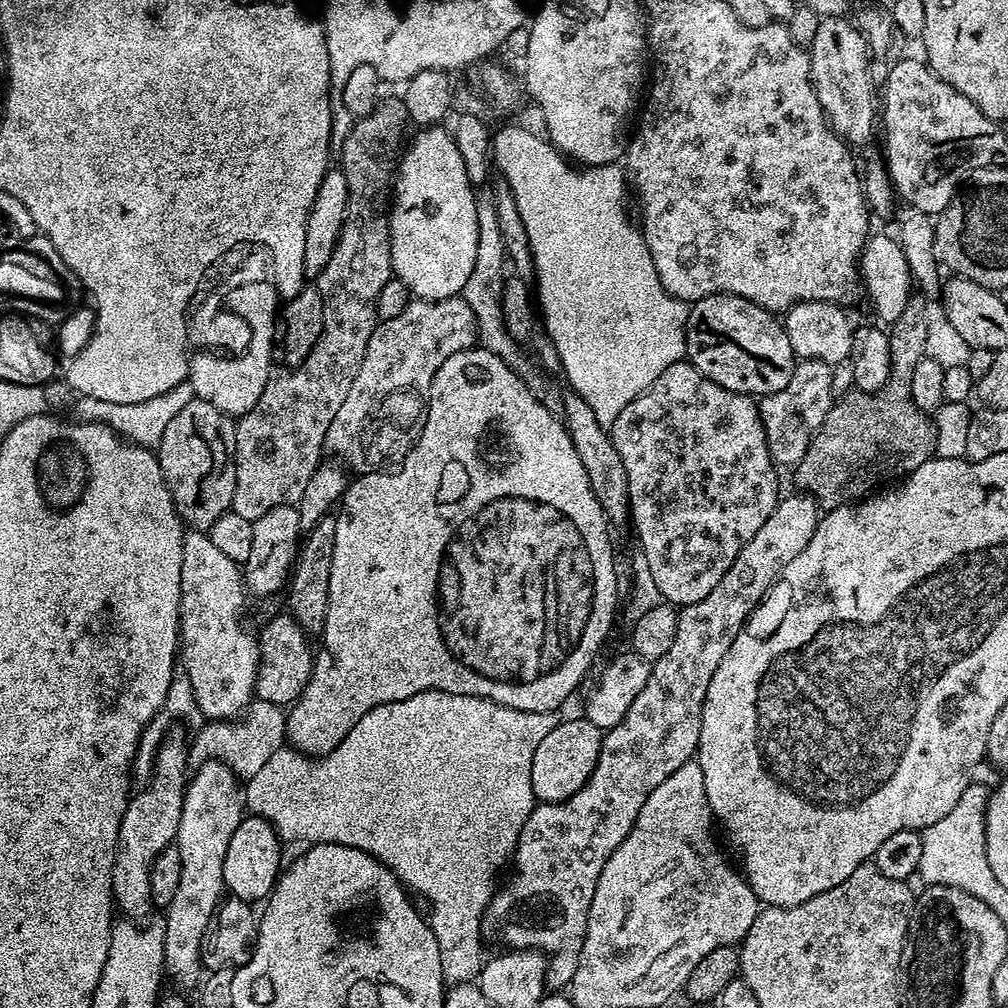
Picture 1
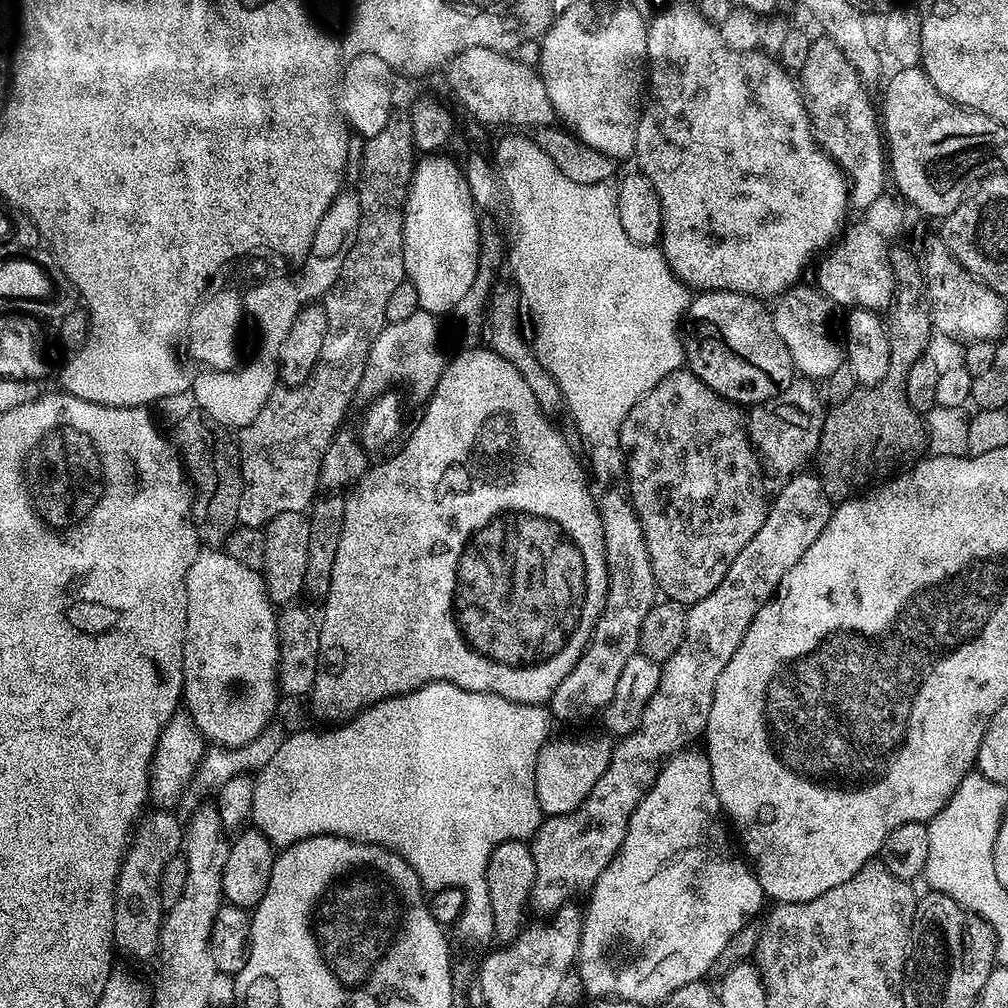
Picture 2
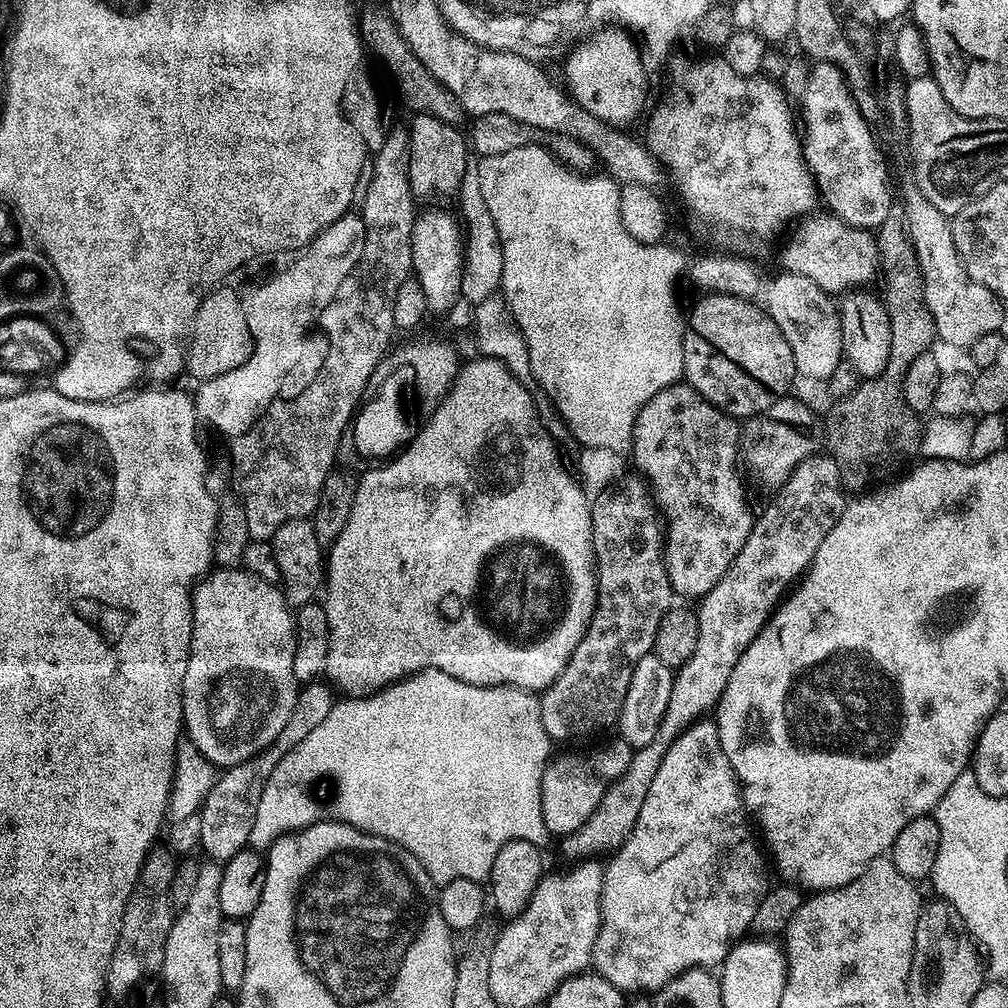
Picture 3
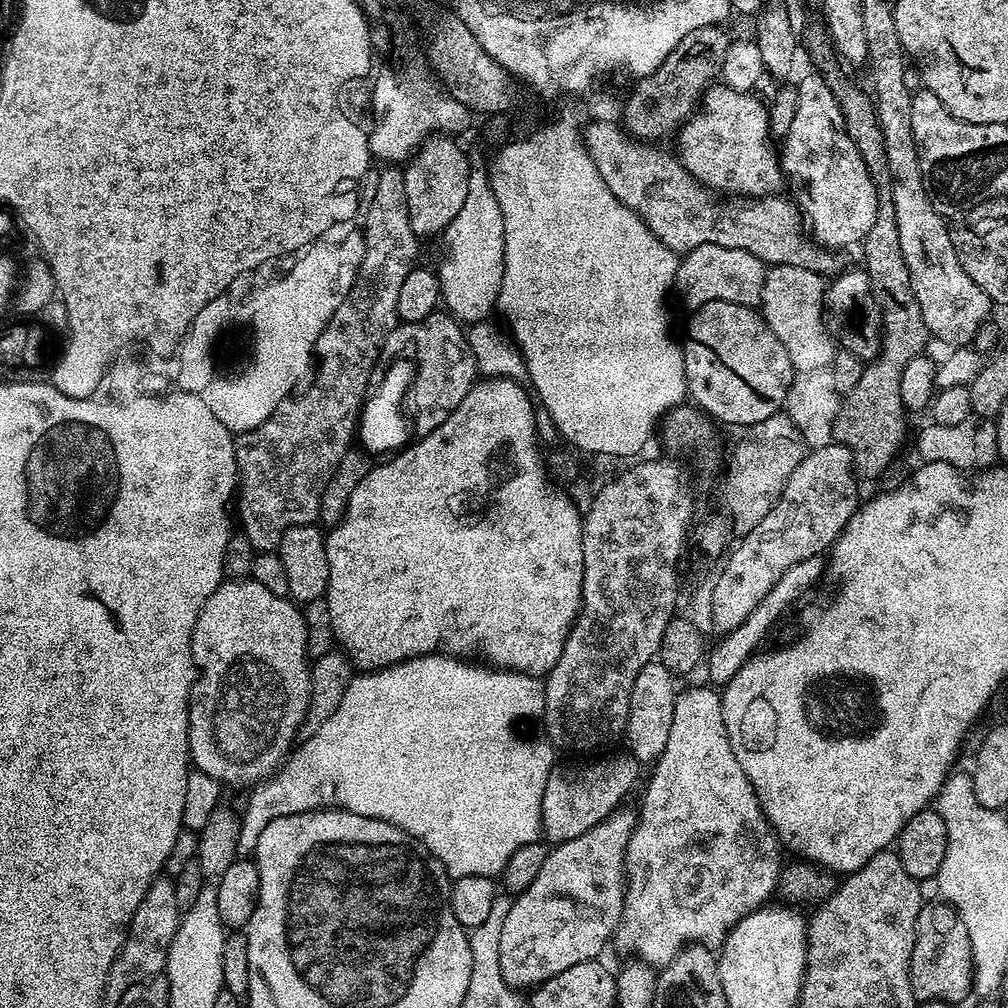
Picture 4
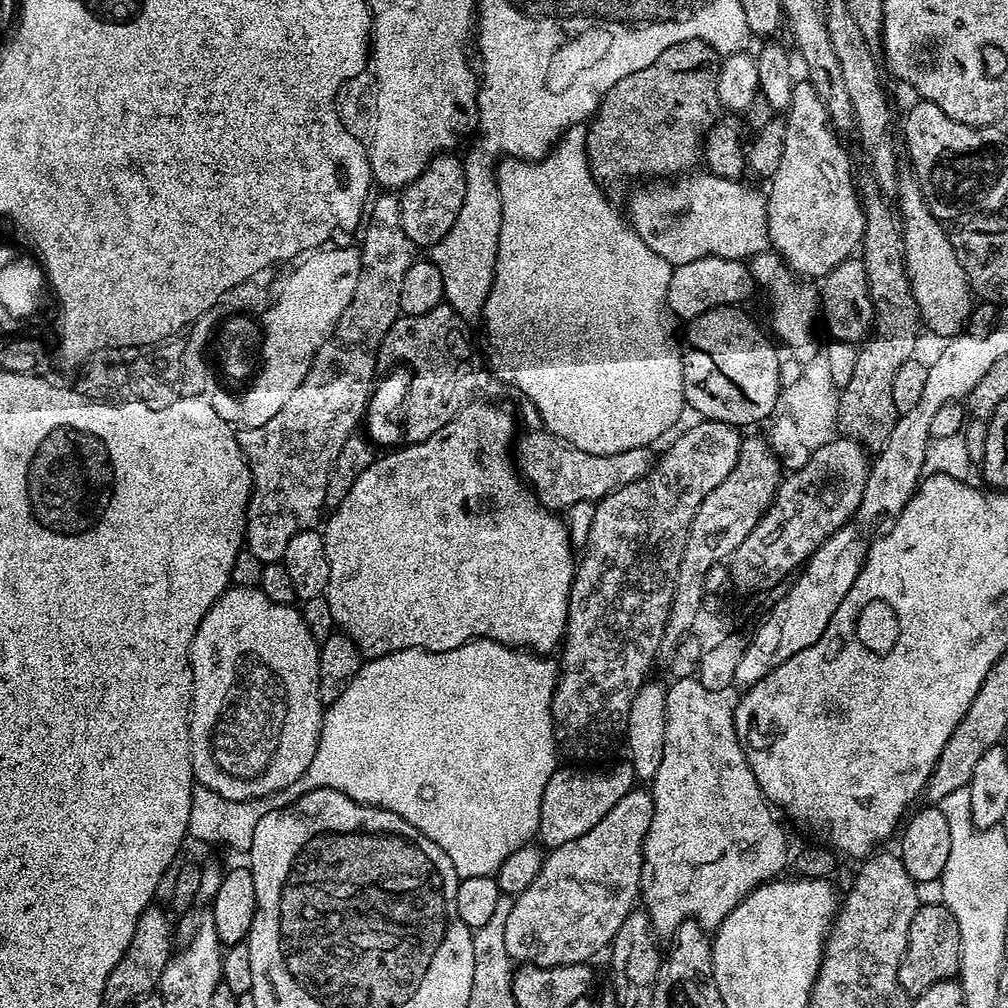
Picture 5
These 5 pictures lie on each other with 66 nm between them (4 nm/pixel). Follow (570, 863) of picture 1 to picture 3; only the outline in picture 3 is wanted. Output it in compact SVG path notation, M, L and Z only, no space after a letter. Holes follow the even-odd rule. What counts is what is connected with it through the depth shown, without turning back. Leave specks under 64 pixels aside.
M813 454L806 457L792 471L787 482L780 485L778 491L773 495L777 496L773 498L772 505L761 516L759 513L755 517L750 530L750 538L746 538L746 546L742 546L742 550L738 550L738 558L734 558L734 562L730 562L726 574L722 574L722 578L718 582L718 586L714 586L714 590L707 592L699 601L700 608L695 609L696 621L698 622L698 642L694 646L691 658L680 668L675 669L672 677L672 689L670 690L670 706L666 706L666 714L662 718L658 734L647 746L633 751L628 769L605 790L597 808L590 814L585 824L563 837L562 842L564 842L566 855L576 856L572 858L596 858L601 855L599 852L611 853L624 843L624 839L628 837L626 825L638 818L638 810L642 810L642 802L646 802L646 790L650 790L650 782L654 782L654 774L658 774L658 766L662 762L666 750L680 737L685 728L695 724L705 714L711 713L719 704L726 682L730 678L738 658L746 650L746 646L750 646L750 642L763 630L769 616L781 603L785 593L793 587L794 581L808 571L808 566L818 550L818 546L822 544L822 538L826 538L826 534L830 534L834 522L842 514L846 503L846 489L840 482L840 467L836 465L836 461L832 459L831 455L820 455Z

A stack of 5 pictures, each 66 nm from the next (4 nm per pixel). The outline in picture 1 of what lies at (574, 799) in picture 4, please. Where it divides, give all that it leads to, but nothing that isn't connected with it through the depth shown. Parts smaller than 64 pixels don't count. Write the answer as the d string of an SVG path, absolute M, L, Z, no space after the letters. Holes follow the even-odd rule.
M584 716L559 721L534 750L534 757L531 759L533 797L541 803L560 803L572 797L589 780L597 765L603 733L603 729Z

